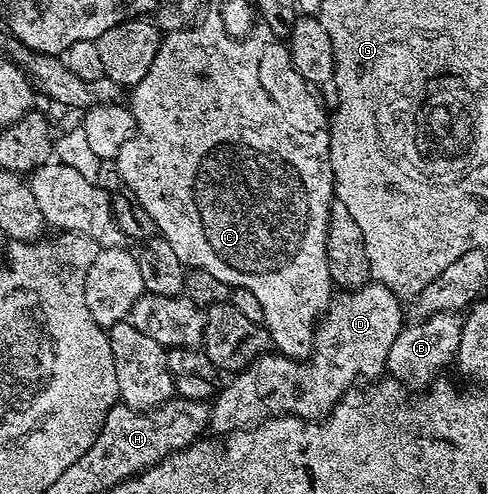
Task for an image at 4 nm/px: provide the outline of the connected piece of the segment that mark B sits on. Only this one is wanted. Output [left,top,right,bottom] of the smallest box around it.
[385,311,464,385]

